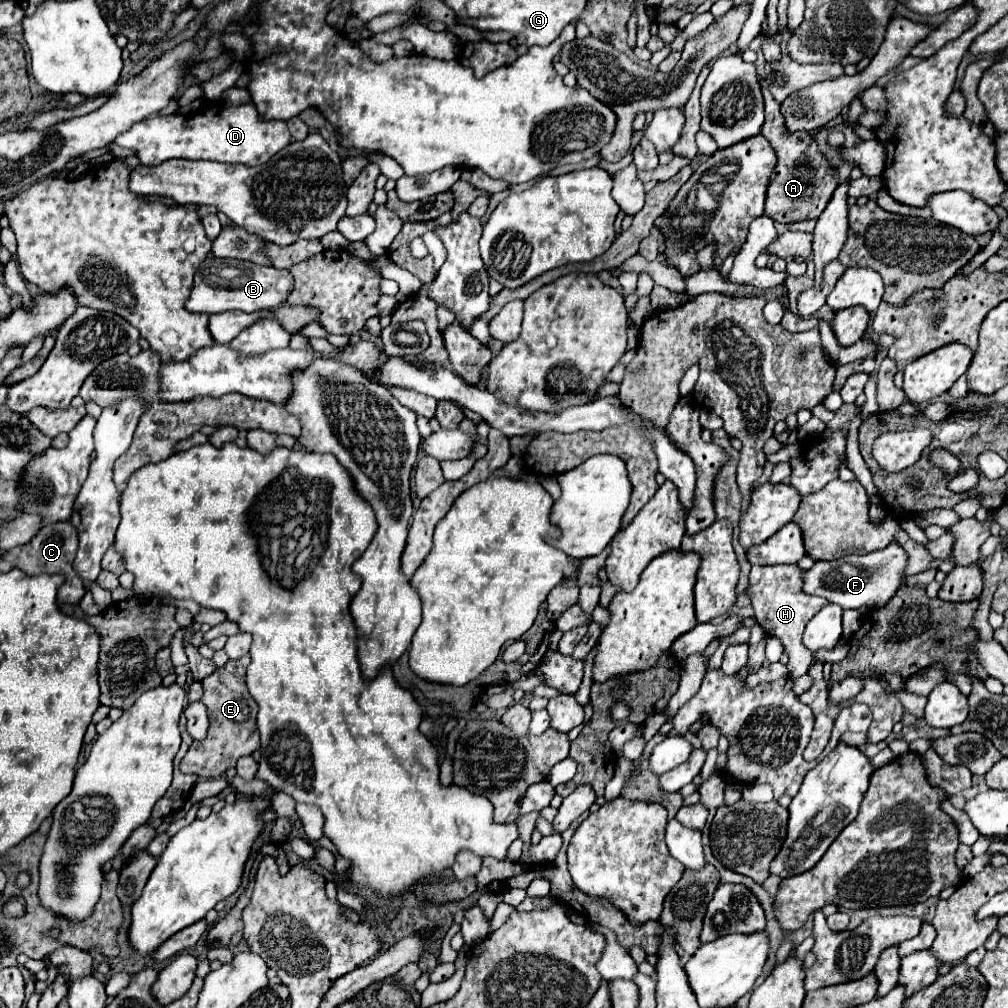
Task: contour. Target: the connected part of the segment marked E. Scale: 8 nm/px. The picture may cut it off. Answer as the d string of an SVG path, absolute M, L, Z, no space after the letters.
M250 656L228 660L224 668L214 670L210 676L202 680L204 686L202 702L208 708L210 728L208 728L208 736L200 740L200 744L192 742L188 754L180 762L180 772L196 774L200 778L220 778L228 768L236 766L238 758L250 756L260 748L260 736L256 728L258 706L248 694L244 682L248 664L250 664Z

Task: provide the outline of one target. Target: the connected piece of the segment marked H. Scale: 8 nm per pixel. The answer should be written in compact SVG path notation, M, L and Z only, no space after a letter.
M752 566L750 572L750 580L748 580L748 596L750 602L756 610L758 616L758 624L764 628L764 632L768 636L774 636L782 642L784 650L790 654L790 662L788 662L788 674L792 678L800 678L802 674L808 672L808 668L812 666L812 652L802 644L802 632L808 624L808 620L820 612L822 606L826 606L828 602L824 598L816 598L816 596L808 596L802 592L802 570L798 566Z

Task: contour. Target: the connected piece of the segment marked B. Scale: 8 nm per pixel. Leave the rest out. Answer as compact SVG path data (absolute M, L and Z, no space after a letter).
M206 258L196 274L190 290L190 298L184 302L184 308L192 314L218 314L226 310L258 312L278 308L292 292L292 274L288 270L264 268L258 264L248 264L244 260L228 258Z

